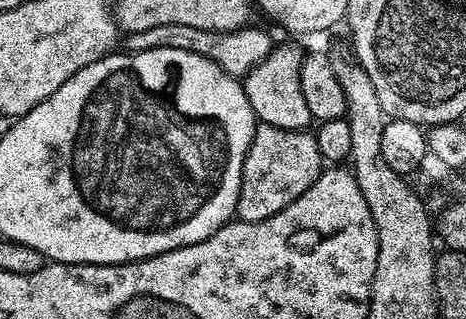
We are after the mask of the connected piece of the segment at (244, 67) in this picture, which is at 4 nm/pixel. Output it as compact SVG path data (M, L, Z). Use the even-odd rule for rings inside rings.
M157 25L157 29L132 31L124 34L121 47L124 52L148 51L158 47L169 49L185 49L189 53L197 53L201 57L209 57L225 73L236 77L246 77L257 64L266 57L273 46L271 35L259 27L248 25L239 27L236 31L210 31L209 29L192 29L189 25ZM123 43L123 47L122 47Z

